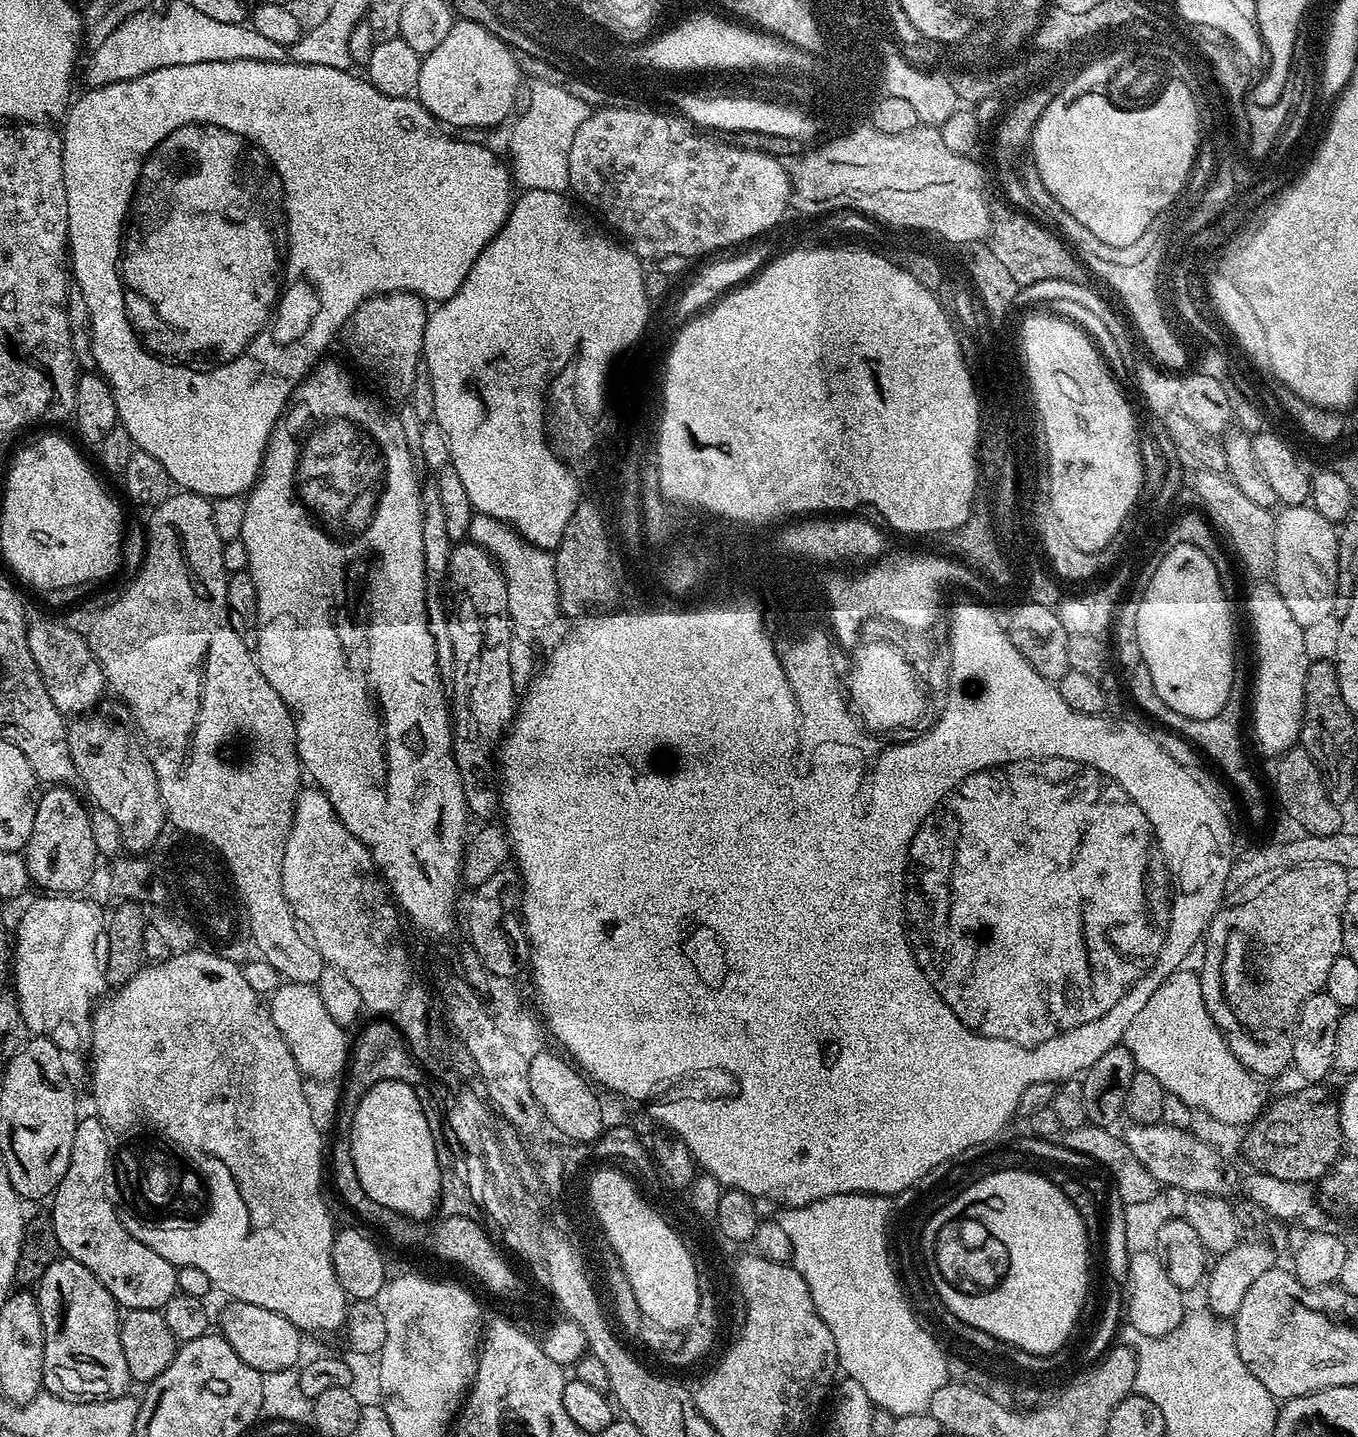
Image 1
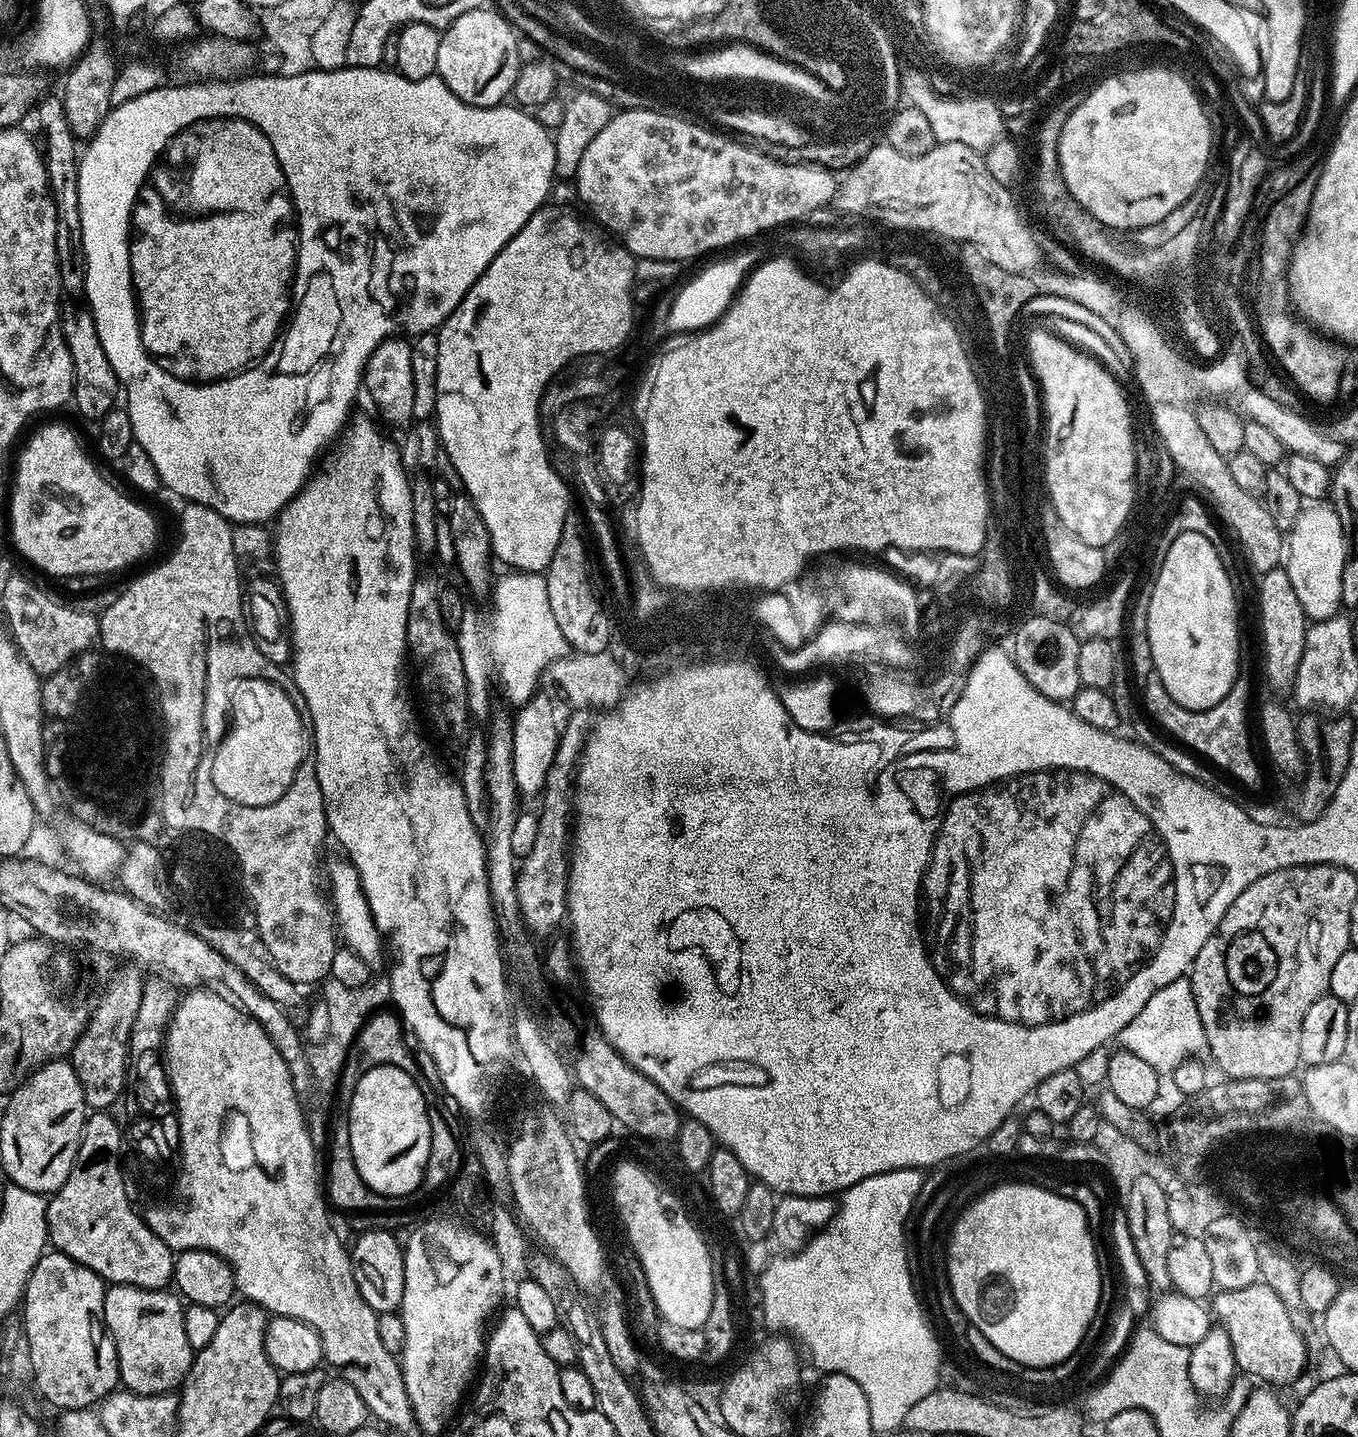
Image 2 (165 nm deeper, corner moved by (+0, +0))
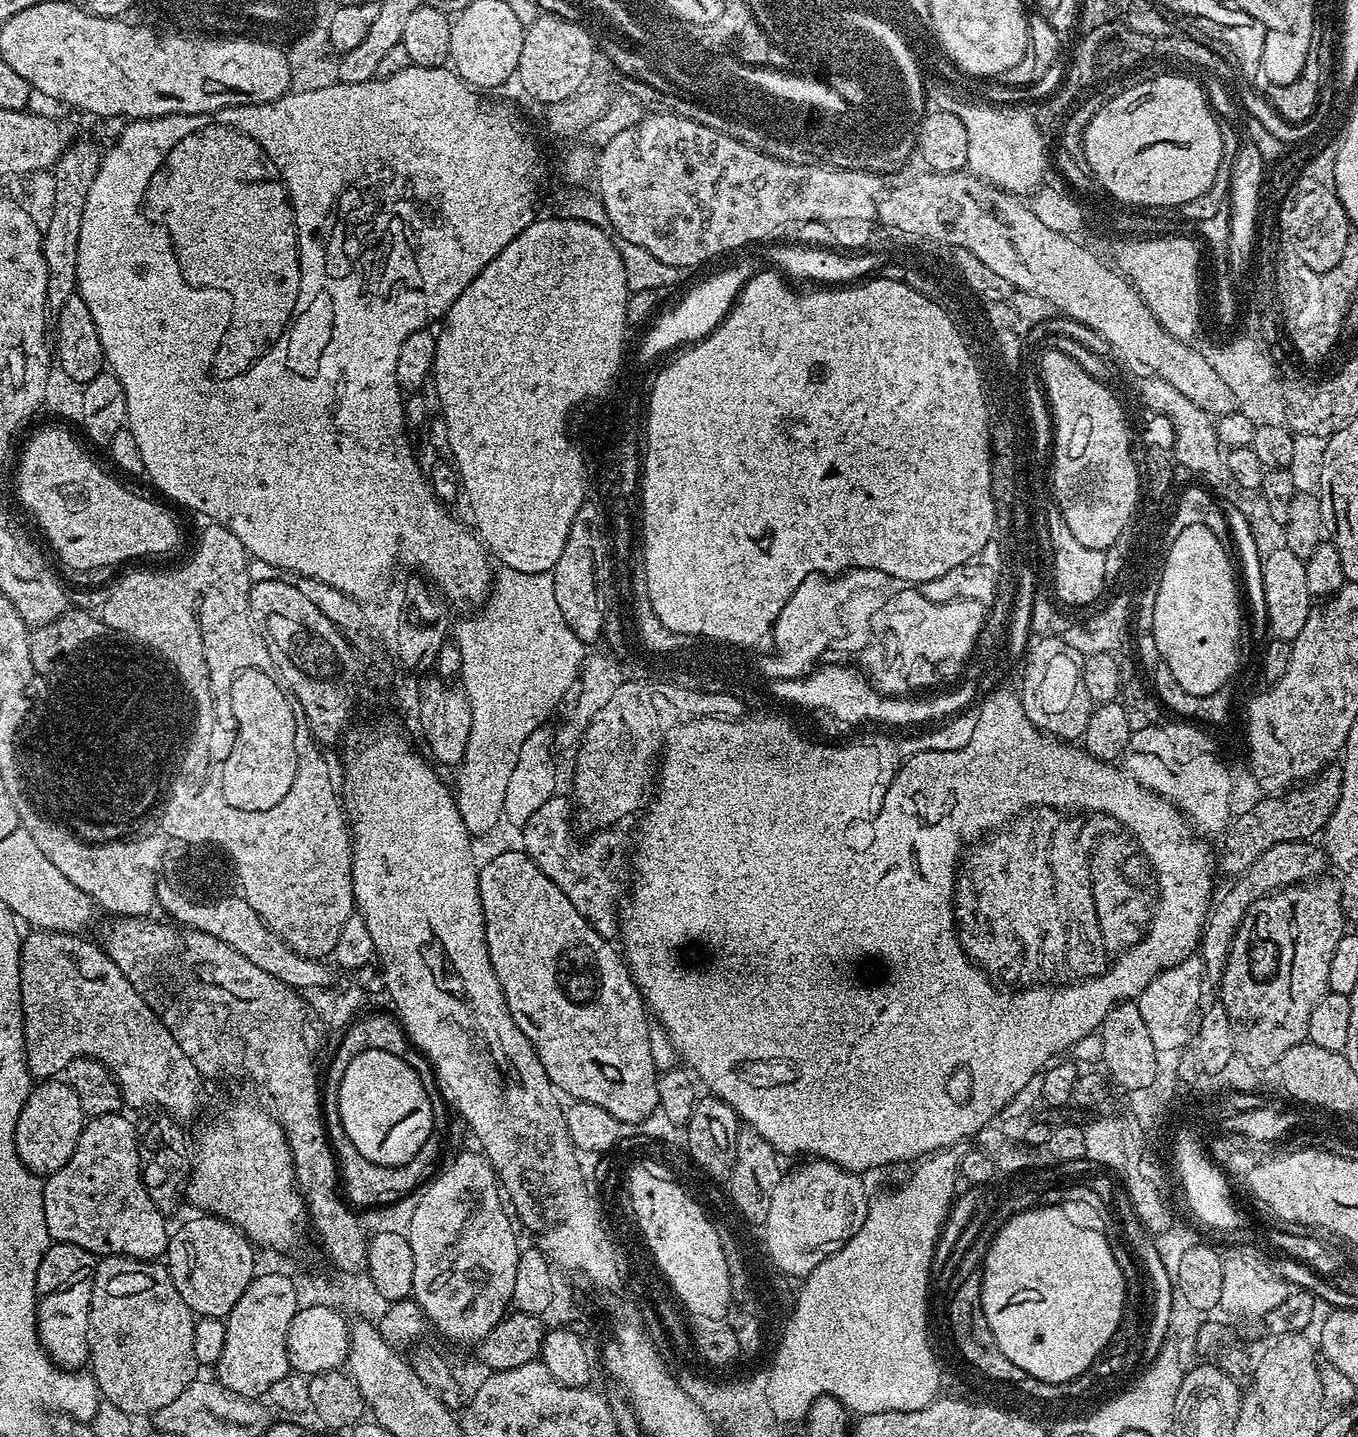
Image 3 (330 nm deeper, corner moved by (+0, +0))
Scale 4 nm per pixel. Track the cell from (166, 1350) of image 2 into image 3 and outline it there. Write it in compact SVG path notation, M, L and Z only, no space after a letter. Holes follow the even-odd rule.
M105 1256L96 1265L92 1279L92 1297L88 1307L92 1319L90 1341L90 1375L96 1381L99 1395L118 1410L139 1418L143 1412L155 1414L162 1406L170 1406L186 1386L198 1376L194 1358L194 1313L182 1302L182 1294L168 1276L163 1263L132 1260L128 1256Z

